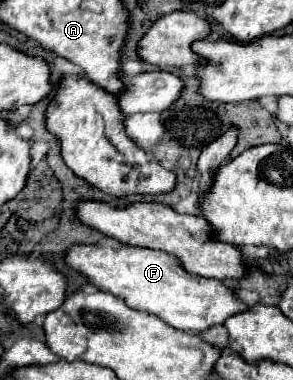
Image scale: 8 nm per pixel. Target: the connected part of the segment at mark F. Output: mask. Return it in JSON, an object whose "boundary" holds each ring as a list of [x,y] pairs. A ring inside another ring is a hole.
{"boundary":[[[74,245],[66,253],[66,263],[74,271],[86,275],[98,289],[124,299],[132,309],[158,315],[180,331],[202,333],[214,325],[224,325],[224,321],[236,313],[248,311],[248,307],[236,299],[232,287],[216,279],[204,279],[188,273],[176,257],[162,251],[130,245],[124,245],[118,251],[108,245]]]}

